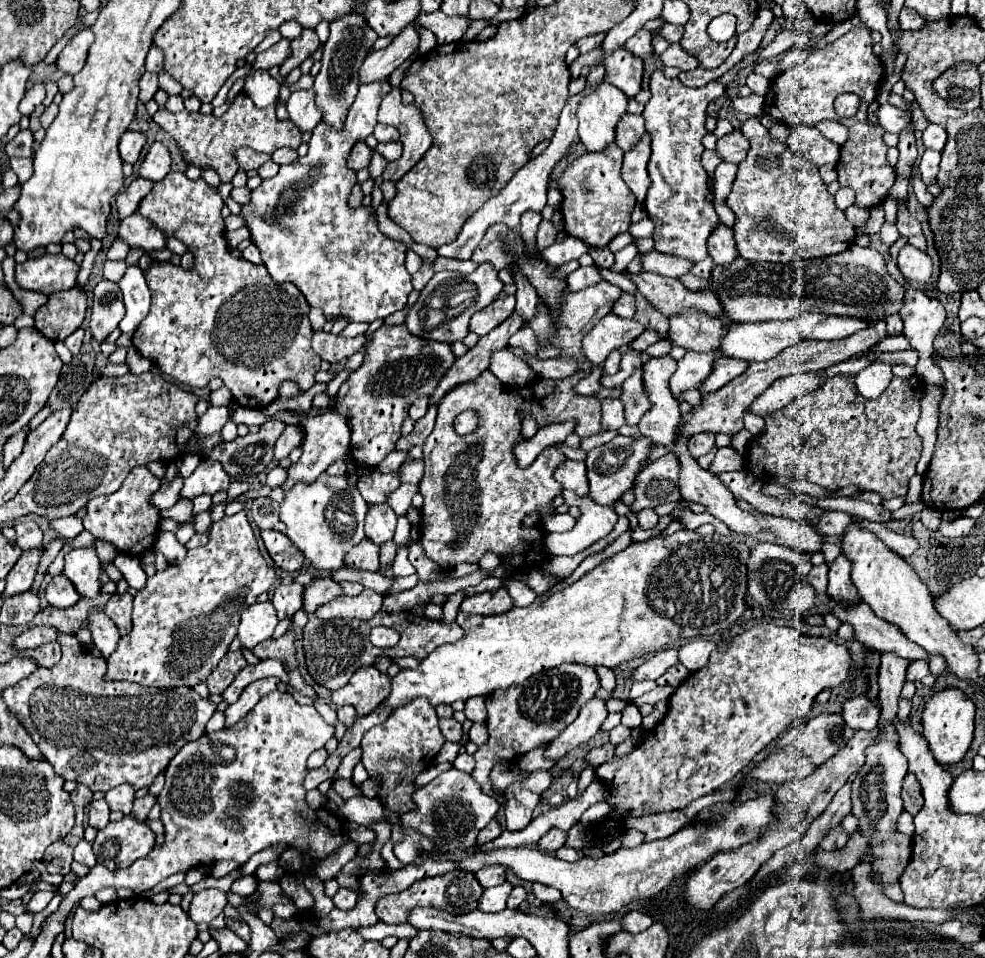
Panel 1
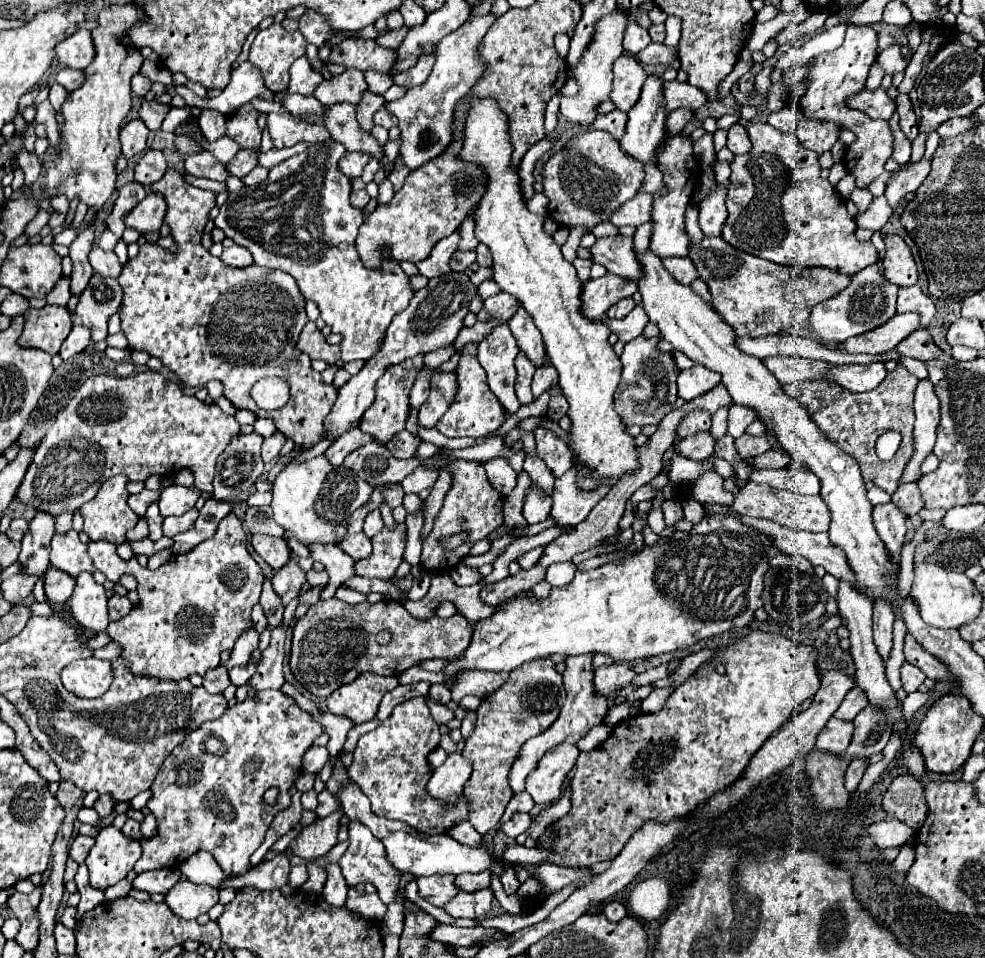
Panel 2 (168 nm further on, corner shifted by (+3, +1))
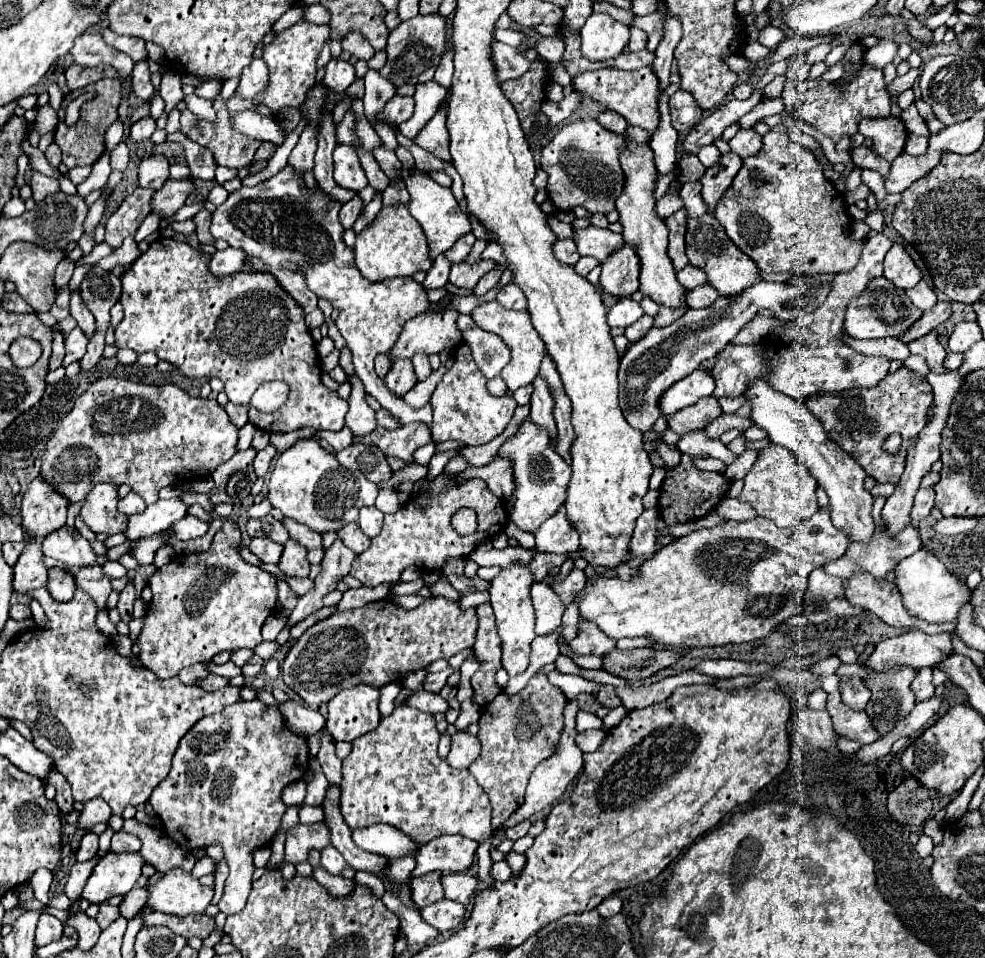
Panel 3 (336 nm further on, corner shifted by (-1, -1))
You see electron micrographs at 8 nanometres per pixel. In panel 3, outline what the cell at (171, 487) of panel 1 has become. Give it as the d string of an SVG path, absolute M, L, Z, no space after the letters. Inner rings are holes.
M129 492L125 498L121 498L121 500L119 500L119 506L117 506L117 508L119 508L123 514L131 516L131 514L143 512L143 510L145 510L145 502L141 500L141 496L139 496L139 494Z

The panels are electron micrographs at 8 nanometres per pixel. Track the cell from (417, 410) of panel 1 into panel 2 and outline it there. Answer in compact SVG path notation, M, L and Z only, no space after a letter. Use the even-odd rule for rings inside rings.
M427 368L425 372L421 372L421 376L417 378L413 390L411 390L411 408L421 408L429 396L429 376L431 370Z

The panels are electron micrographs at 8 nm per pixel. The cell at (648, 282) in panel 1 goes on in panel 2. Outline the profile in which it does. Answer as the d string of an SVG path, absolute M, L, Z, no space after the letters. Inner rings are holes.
M621 234L613 238L601 238L593 244L591 254L593 254L593 262L603 264L609 272L625 280L637 284L639 278L643 276L643 264L633 252L633 238L625 238Z

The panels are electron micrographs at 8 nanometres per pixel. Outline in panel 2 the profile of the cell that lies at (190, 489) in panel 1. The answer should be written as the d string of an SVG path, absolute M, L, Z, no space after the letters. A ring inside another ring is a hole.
M171 484L161 492L161 500L159 500L159 508L161 508L161 516L181 516L187 510L191 510L195 506L195 502L199 500L201 490L195 486L179 486L179 484Z

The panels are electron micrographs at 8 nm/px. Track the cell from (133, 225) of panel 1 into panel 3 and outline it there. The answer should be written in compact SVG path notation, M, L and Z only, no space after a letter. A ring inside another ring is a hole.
M183 178L183 180L167 180L165 186L161 190L155 192L153 200L151 200L151 206L153 206L153 212L159 212L161 214L161 220L173 216L187 200L187 196L195 190L195 184L193 184L193 178Z

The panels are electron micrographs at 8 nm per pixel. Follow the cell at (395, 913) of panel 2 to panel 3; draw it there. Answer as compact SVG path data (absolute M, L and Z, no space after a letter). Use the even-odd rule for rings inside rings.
M439 836L433 842L419 846L417 868L413 876L423 876L427 872L463 872L475 858L477 842L463 836Z

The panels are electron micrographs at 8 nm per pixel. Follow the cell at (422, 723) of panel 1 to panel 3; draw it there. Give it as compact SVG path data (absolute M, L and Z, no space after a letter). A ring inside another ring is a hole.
M395 706L379 726L353 740L351 754L343 760L341 814L349 828L391 824L423 845L443 834L461 834L475 842L493 836L491 804L485 790L469 770L449 768L439 758L439 732L431 714L409 706Z

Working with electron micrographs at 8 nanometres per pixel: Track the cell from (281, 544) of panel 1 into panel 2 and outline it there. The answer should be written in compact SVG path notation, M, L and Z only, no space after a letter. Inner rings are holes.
M253 534L251 544L257 550L257 554L273 570L283 568L289 562L289 558L291 558L291 548L289 548L285 538L271 538L271 536L265 536L265 534Z

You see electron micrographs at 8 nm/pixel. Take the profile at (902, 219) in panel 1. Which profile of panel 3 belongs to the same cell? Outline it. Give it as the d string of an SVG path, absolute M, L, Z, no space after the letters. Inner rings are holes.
M909 134L907 142L905 142L905 152L907 154L925 154L925 146L927 146L927 138Z

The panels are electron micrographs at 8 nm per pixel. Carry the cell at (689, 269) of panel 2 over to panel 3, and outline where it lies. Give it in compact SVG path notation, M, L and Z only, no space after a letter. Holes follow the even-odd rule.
M689 264L681 272L677 272L677 280L687 290L693 290L693 288L697 288L697 286L701 286L701 284L707 282L707 274L701 268L695 268L695 266Z

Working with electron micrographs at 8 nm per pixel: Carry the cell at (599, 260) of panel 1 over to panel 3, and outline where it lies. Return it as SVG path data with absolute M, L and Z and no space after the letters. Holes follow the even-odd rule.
M555 216L547 218L547 222L549 222L549 228L553 230L553 234L555 234L557 238L571 238L571 236L573 236L571 224L563 224L563 222L561 222L561 220L557 220Z

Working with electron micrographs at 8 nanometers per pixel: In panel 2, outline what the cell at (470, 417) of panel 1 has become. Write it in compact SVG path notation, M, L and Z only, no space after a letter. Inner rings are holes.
M461 356L457 366L457 382L459 392L455 396L455 402L449 406L445 416L437 422L437 428L441 434L455 438L455 436L485 436L489 432L495 432L505 422L505 412L501 402L493 396L493 392L487 386L485 370L473 356Z

